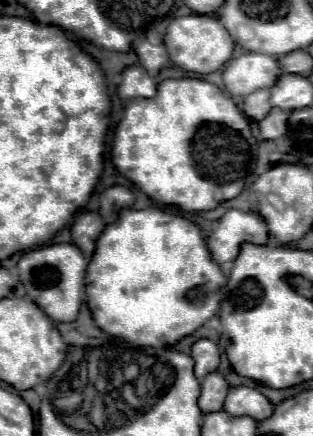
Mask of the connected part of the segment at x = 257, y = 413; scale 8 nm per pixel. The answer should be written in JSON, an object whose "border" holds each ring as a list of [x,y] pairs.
{"border":[[[236,386],[230,388],[224,410],[232,416],[252,416],[254,420],[266,420],[272,416],[274,406],[260,390],[250,386]]]}

